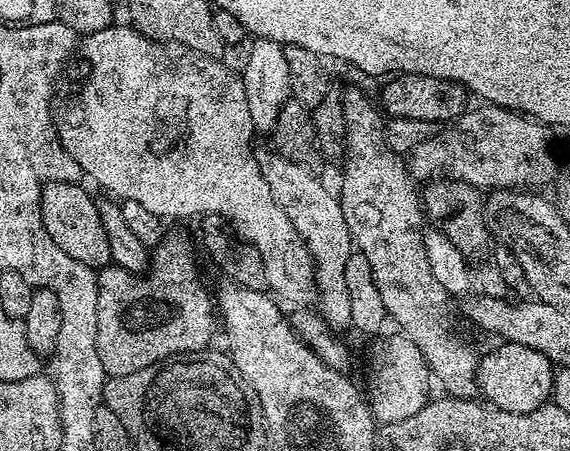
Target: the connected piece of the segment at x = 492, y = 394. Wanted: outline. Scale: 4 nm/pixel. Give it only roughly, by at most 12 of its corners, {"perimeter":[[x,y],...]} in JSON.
{"perimeter":[[503,341],[483,352],[483,402],[529,414],[552,397],[553,363]]}

